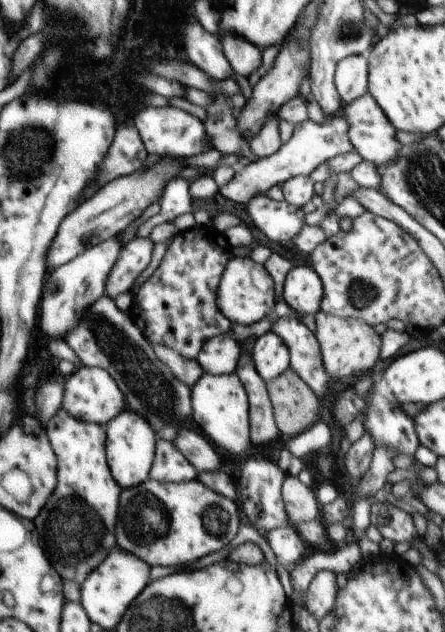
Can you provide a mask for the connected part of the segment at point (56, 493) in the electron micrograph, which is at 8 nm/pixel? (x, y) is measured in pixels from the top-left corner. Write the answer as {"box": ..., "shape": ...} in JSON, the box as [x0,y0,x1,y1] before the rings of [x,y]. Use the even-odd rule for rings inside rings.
{"box":[34,408,122,586],"shape":[[[61,408],[45,424],[52,449],[57,457],[57,486],[49,498],[45,510],[34,518],[38,541],[46,554],[49,564],[59,573],[63,581],[75,581],[80,586],[116,546],[115,522],[122,488],[111,474],[106,457],[106,428],[80,420],[75,420]]]}

